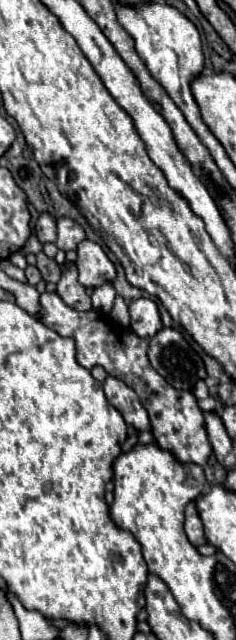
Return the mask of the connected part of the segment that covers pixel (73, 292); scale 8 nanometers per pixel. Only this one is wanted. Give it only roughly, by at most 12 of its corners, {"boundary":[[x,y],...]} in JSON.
{"boundary":[[67,264],[57,294],[75,310],[91,310],[91,298],[77,282],[75,264]]}

